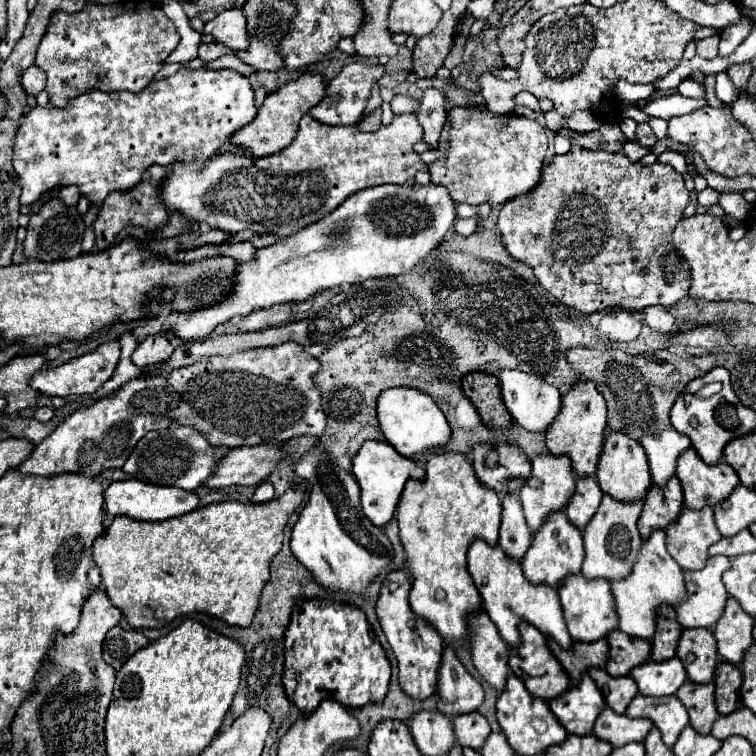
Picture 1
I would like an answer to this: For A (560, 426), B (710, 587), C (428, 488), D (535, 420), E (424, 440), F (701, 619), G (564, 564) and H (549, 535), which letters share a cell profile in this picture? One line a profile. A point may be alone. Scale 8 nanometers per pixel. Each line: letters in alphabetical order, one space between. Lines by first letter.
A
B F
C
D
E
G H

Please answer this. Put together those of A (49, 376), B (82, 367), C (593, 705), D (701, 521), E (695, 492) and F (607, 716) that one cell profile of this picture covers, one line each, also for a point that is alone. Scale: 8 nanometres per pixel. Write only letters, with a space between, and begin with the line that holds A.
A B
C
D
E
F

